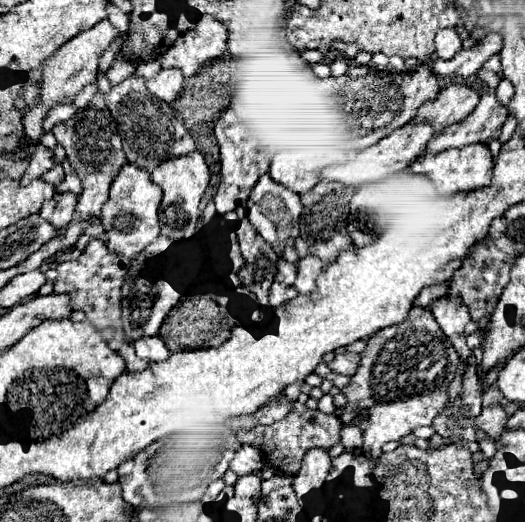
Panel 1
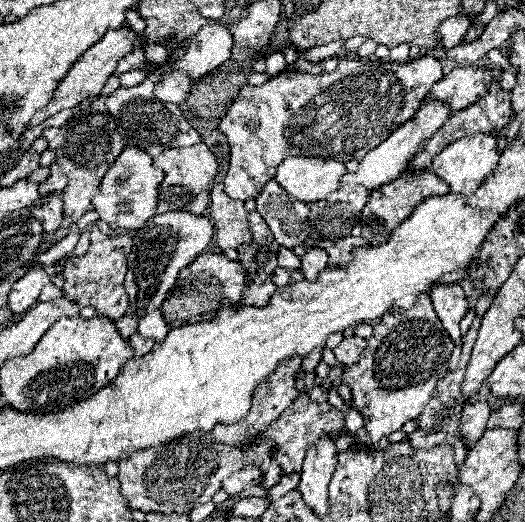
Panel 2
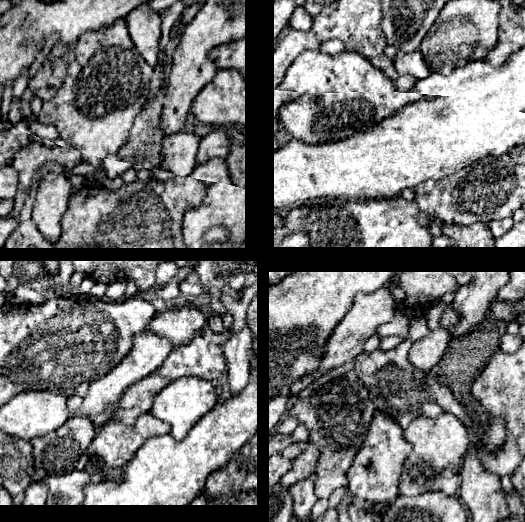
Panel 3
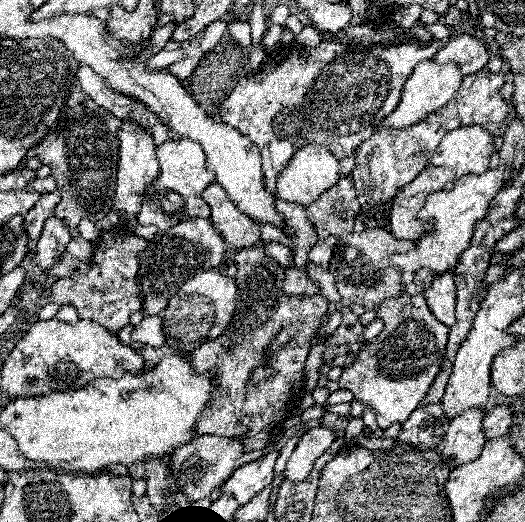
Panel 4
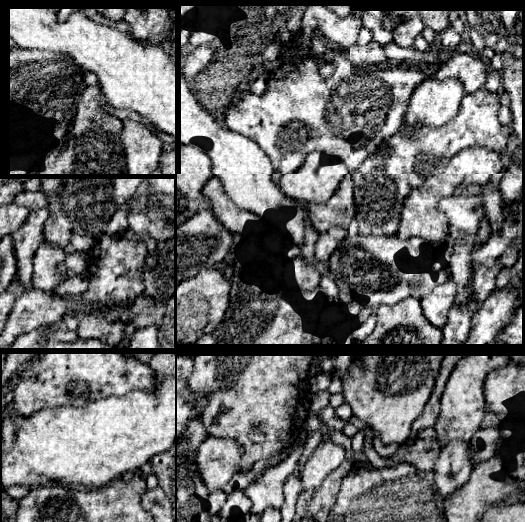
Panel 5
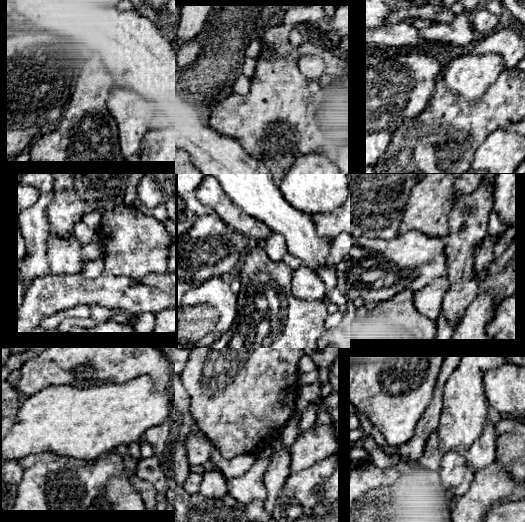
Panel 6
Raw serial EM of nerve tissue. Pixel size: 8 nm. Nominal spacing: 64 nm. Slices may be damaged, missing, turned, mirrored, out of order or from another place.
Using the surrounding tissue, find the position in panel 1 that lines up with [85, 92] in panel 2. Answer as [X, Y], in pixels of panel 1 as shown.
[80, 85]

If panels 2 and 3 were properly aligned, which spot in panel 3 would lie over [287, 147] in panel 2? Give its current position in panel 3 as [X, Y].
[7, 384]

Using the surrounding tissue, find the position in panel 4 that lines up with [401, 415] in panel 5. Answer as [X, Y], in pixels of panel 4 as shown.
[403, 396]

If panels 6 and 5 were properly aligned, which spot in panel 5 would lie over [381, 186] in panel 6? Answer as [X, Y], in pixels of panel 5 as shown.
[383, 188]

